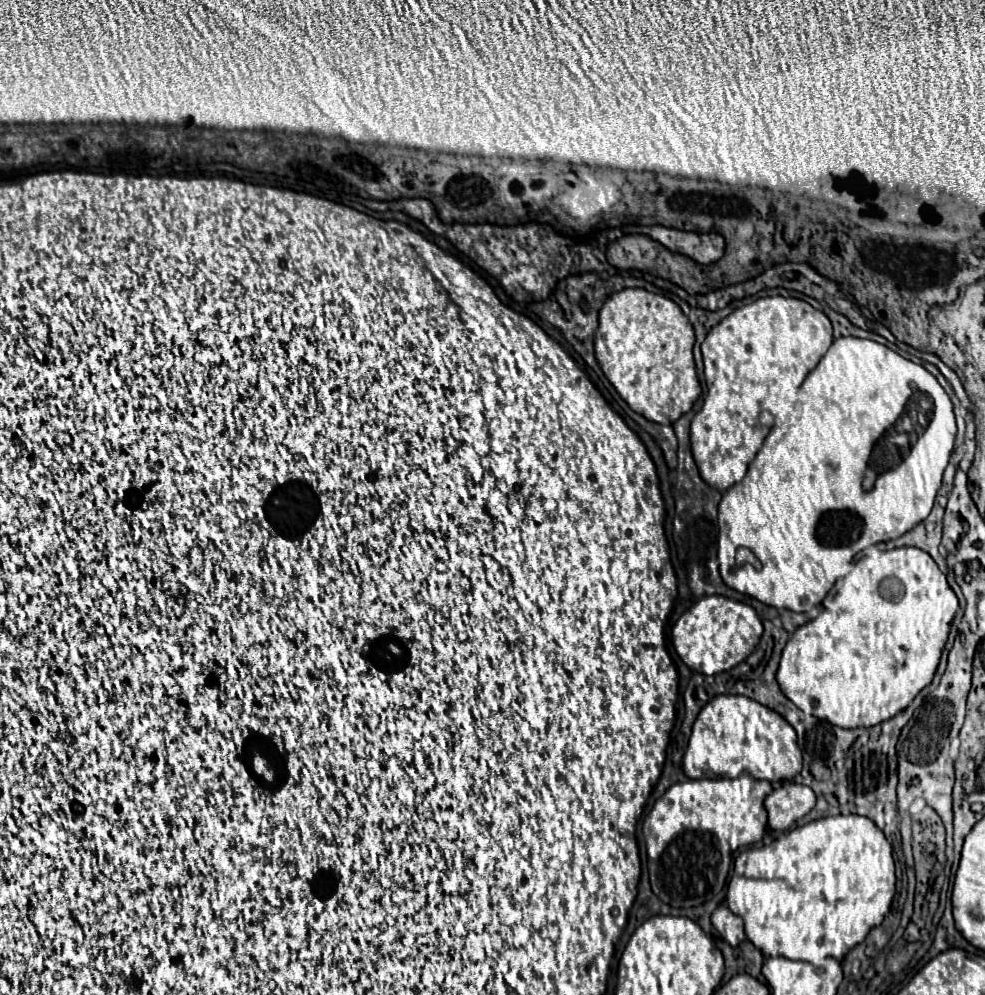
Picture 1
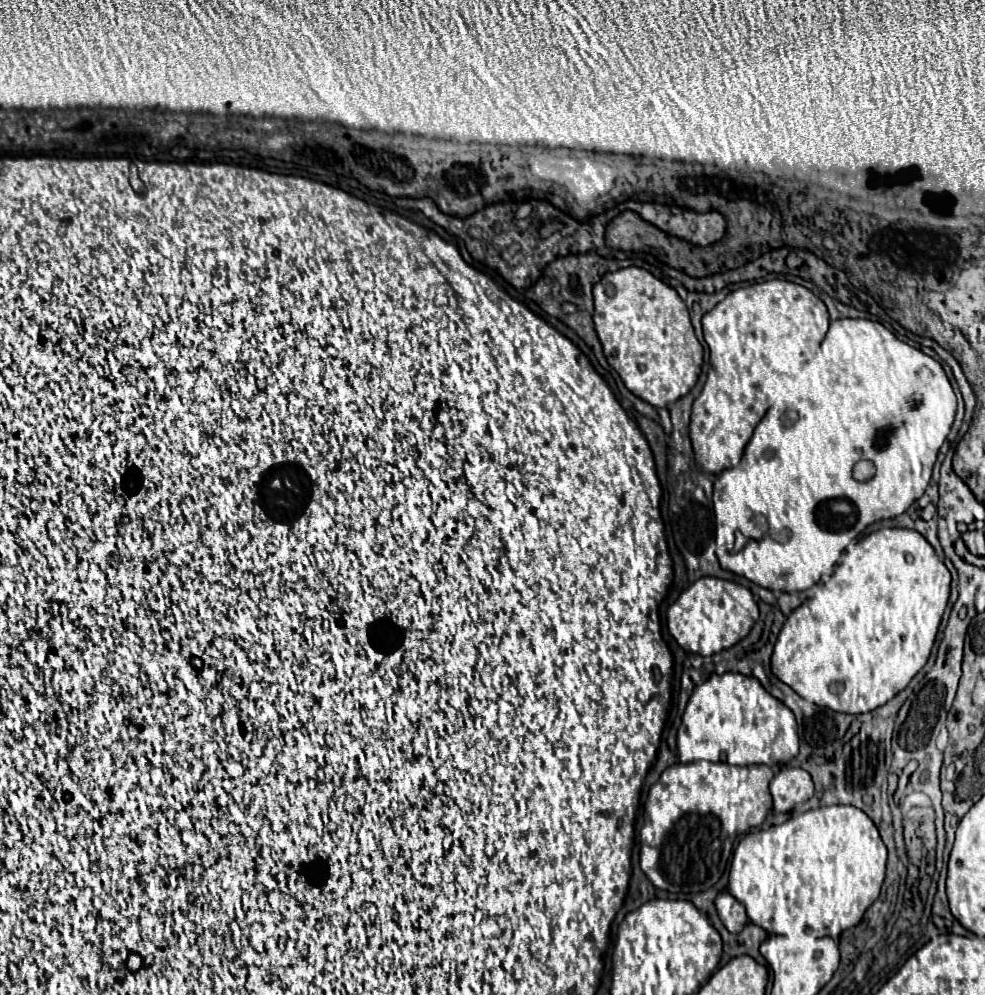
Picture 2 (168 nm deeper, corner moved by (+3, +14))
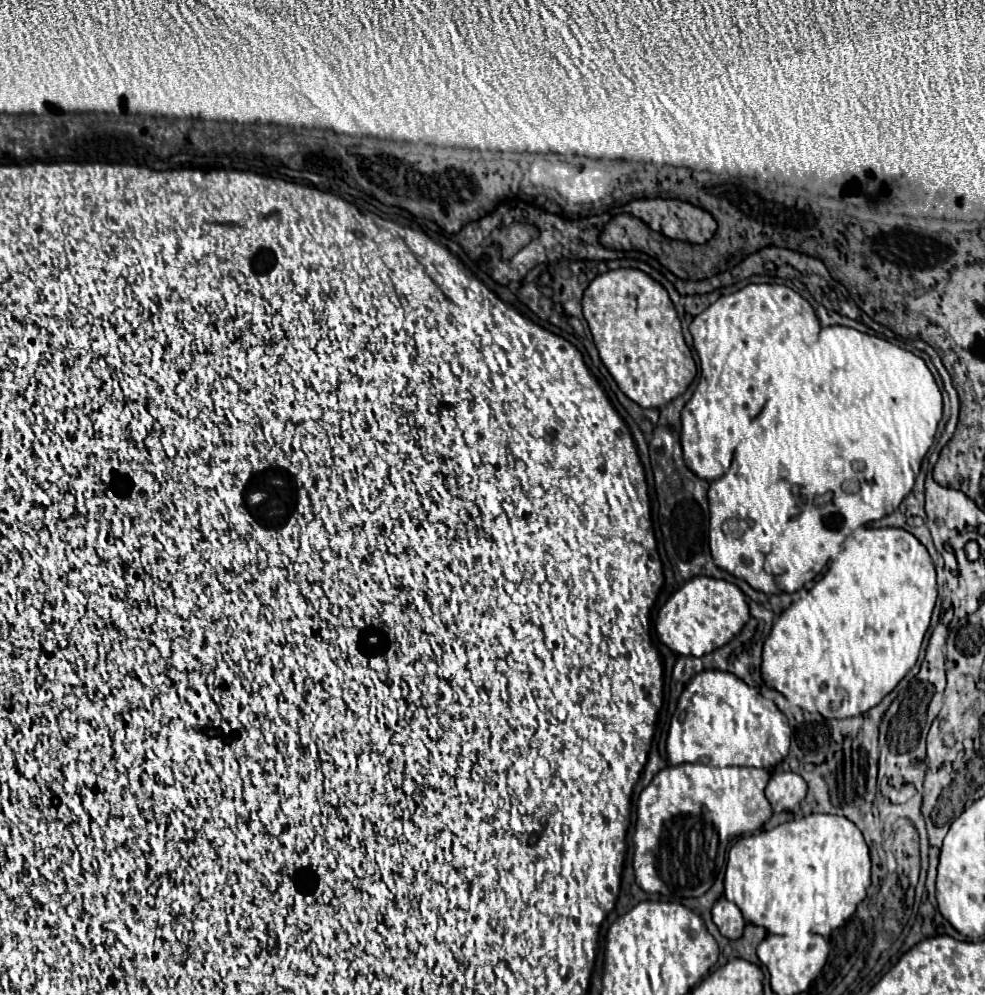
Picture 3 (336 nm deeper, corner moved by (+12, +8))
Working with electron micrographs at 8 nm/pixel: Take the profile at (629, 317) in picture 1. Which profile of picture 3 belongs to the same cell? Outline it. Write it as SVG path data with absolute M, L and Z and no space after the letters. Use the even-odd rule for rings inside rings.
M615 269L611 273L607 271L595 277L583 295L583 315L591 329L591 335L603 365L613 375L619 389L639 407L659 409L687 391L689 383L697 373L695 361L693 361L691 349L683 339L681 323L675 307L671 309L671 299L667 291L649 275L645 275L639 269Z

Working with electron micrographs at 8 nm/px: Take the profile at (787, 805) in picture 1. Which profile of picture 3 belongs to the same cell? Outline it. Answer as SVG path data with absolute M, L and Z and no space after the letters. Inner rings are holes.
M779 771L771 775L771 781L765 787L765 797L769 799L775 813L781 811L793 811L807 793L807 783L801 775L789 771Z

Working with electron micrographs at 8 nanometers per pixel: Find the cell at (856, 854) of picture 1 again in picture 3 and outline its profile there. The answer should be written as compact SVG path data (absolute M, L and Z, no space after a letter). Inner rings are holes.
M813 813L813 815L809 815L809 817L803 817L803 819L799 819L799 821L796 821L796 820L795 820L795 819L794 819L794 821L793 821L793 820L791 820L791 821L787 821L787 822L785 822L785 823L781 823L781 825L777 825L777 827L775 827L775 828L774 828L774 829L771 829L771 830L769 830L769 831L768 831L768 830L764 830L764 829L761 829L761 831L757 831L757 832L756 832L756 833L754 833L754 834L753 834L753 835L748 835L748 836L742 836L742 837L740 837L740 838L739 838L739 841L737 841L737 843L735 843L735 845L733 845L733 847L731 847L731 851L729 851L729 859L727 859L727 871L725 871L725 897L727 897L727 899L729 899L729 901L731 901L731 903L735 903L735 905L737 905L737 907L739 907L739 909L741 909L741 913L743 913L743 919L745 919L745 921L747 921L747 923L753 923L753 925L759 925L759 927L765 927L765 929L767 929L767 935L803 935L803 937L809 937L809 935L823 935L823 939L825 939L825 941L827 941L827 945L829 945L829 950L830 950L830 943L829 943L829 940L828 940L828 937L829 937L829 935L830 935L830 936L831 936L831 934L832 934L832 932L833 932L833 931L835 931L835 929L839 929L839 927L843 927L843 925L845 925L845 921L847 921L847 919L849 919L849 917L851 917L851 915L853 915L853 913L855 913L855 909L857 909L857 905L859 905L859 903L861 903L861 901L863 901L863 899L865 899L865 891L867 891L867 887L869 887L869 885L871 885L871 859L869 859L869 847L867 847L867 843L865 843L865 839L863 839L863 835L861 835L861 831L859 831L859 829L857 829L857 825L855 825L855 823L853 823L853 821L849 821L849 819L847 819L847 817L841 817L841 815L825 815L825 813Z

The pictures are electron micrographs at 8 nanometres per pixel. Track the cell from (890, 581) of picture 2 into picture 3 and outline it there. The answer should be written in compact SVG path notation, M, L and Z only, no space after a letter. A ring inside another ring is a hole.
M859 527L851 537L845 539L845 543L841 545L839 555L835 557L835 561L831 563L831 567L827 569L827 573L823 575L823 579L819 579L803 599L795 601L791 607L787 607L779 621L773 625L765 645L763 645L763 665L761 665L761 675L763 681L777 689L779 693L783 693L787 697L787 701L797 703L799 707L811 713L823 715L826 720L829 719L845 719L861 715L865 711L869 711L871 707L879 705L881 699L885 695L889 695L897 683L909 673L909 669L917 663L919 651L921 651L921 643L923 637L929 629L929 619L931 619L931 611L935 607L937 599L937 581L936 571L927 549L917 541L915 535L911 535L905 529L893 529L893 527L885 527L885 529L871 529L871 527Z

